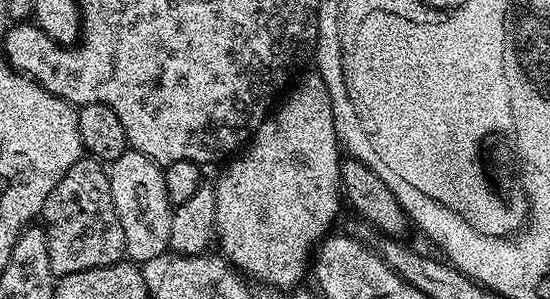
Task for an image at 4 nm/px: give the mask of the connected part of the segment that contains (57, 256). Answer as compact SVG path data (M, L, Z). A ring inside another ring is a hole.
M90 155L73 163L61 183L49 191L49 199L43 204L41 225L47 232L49 267L56 278L124 260L125 231L121 231L121 219L117 219L113 207L111 179L108 170Z

